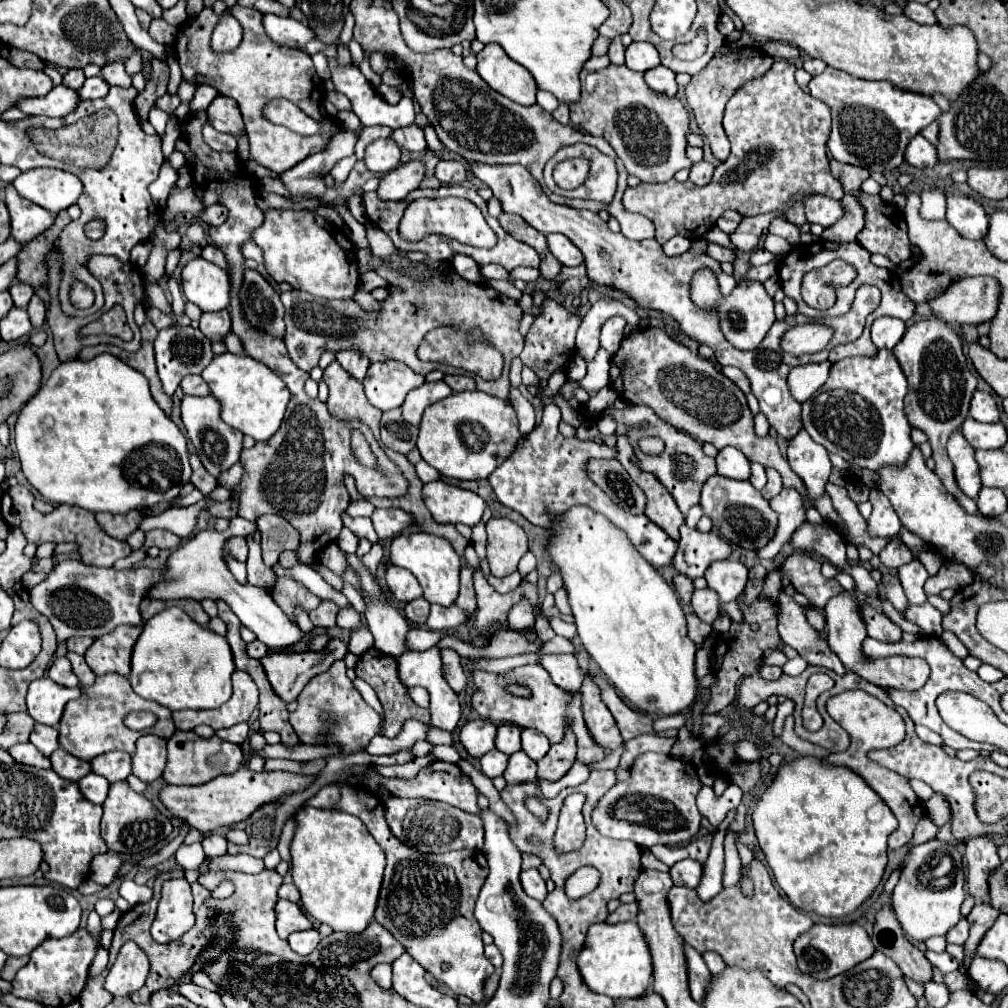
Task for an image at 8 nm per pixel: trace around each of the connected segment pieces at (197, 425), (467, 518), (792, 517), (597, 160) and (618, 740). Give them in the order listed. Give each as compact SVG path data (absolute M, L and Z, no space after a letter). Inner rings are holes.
M184 395L182 405L182 423L186 427L186 433L192 441L192 445L198 451L198 457L202 461L202 465L206 467L208 473L212 475L220 475L222 473L222 465L234 465L240 457L242 451L242 433L228 427L222 417L220 417L220 401L216 401L214 395L208 397L196 397L196 395Z
M444 481L424 485L424 503L436 523L464 523L472 527L482 519L484 513L484 499L480 495Z
M782 489L782 493L770 501L770 507L778 513L778 527L772 541L768 541L768 547L756 549L758 559L768 559L768 555L770 559L776 557L788 537L806 521L804 503L796 489Z
M576 143L576 145L560 149L544 167L544 181L553 193L562 194L567 198L590 199L590 201L606 203L606 205L614 197L617 180L618 172L615 161L598 149L586 145L586 143ZM572 157L588 157L590 159L590 177L588 177L584 187L567 191L556 185L553 179L553 171L560 159L572 159Z
M590 675L584 679L580 693L582 693L584 721L592 739L596 739L596 743L606 749L616 749L618 745L622 745L622 737L616 727L616 721L608 711L608 707L602 703L600 689L598 685L594 685Z

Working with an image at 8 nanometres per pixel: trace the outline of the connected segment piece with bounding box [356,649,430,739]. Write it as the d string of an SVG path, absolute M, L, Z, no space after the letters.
M368 649L364 655L360 655L358 659L358 665L356 665L356 675L360 679L364 679L378 695L384 711L386 711L386 721L382 725L382 731L386 737L396 737L404 725L404 721L408 719L416 719L416 721L422 721L428 725L430 721L430 713L428 709L420 709L408 695L408 689L402 685L402 681L398 679L398 663L394 657L388 657L384 653L380 653L378 649Z

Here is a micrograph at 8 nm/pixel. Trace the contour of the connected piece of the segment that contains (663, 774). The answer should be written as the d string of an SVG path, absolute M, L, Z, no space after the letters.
M644 753L636 759L636 763L630 769L630 779L628 781L618 781L596 805L592 813L592 823L594 827L612 839L630 839L638 843L640 847L654 847L654 845L678 845L690 841L698 829L700 829L700 811L696 807L696 795L702 789L702 781L698 779L696 767L692 761L684 765L680 759L662 755L662 753Z

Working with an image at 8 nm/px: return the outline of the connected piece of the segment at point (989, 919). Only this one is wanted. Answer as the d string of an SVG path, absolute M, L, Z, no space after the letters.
M978 903L978 905L974 905L972 913L966 917L970 921L970 937L968 937L966 945L964 945L966 947L966 955L968 955L966 963L970 963L976 947L978 947L978 941L992 927L992 923L996 921L998 915L1000 915L1000 909L992 907L990 903Z

